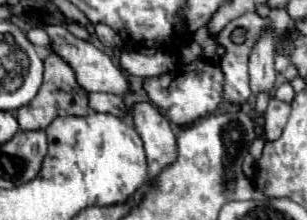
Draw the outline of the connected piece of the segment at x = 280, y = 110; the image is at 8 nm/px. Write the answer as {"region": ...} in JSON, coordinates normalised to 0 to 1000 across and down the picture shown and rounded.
{"region":[[[886,445],[886,455],[873,464],[866,573],[860,573],[860,591],[866,591],[866,636],[899,636],[899,627],[919,609],[932,555],[938,555],[938,518],[945,518],[945,473],[912,464],[912,455],[899,455],[899,445]]]}

